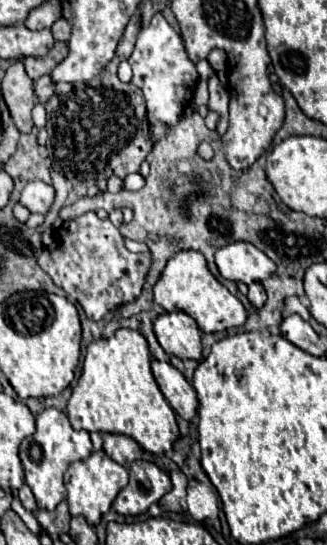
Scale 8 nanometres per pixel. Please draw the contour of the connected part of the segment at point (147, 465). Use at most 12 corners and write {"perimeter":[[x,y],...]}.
{"perimeter":[[147,460],[129,466],[129,484],[113,510],[137,516],[157,504],[173,482]]}

